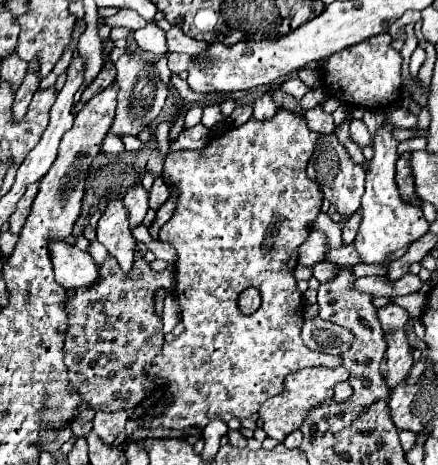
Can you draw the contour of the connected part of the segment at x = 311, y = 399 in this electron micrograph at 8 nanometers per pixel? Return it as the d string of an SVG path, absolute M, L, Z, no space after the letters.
M314 367L314 369L300 369L290 373L284 379L284 389L280 395L268 399L258 415L262 419L262 429L268 433L268 437L276 439L278 443L282 443L292 431L300 429L300 425L304 423L304 419L308 417L308 413L318 407L322 401L326 401L328 397L332 397L334 393L334 385L340 381L348 379L348 371L344 367L336 367L336 369L328 369L328 367Z

